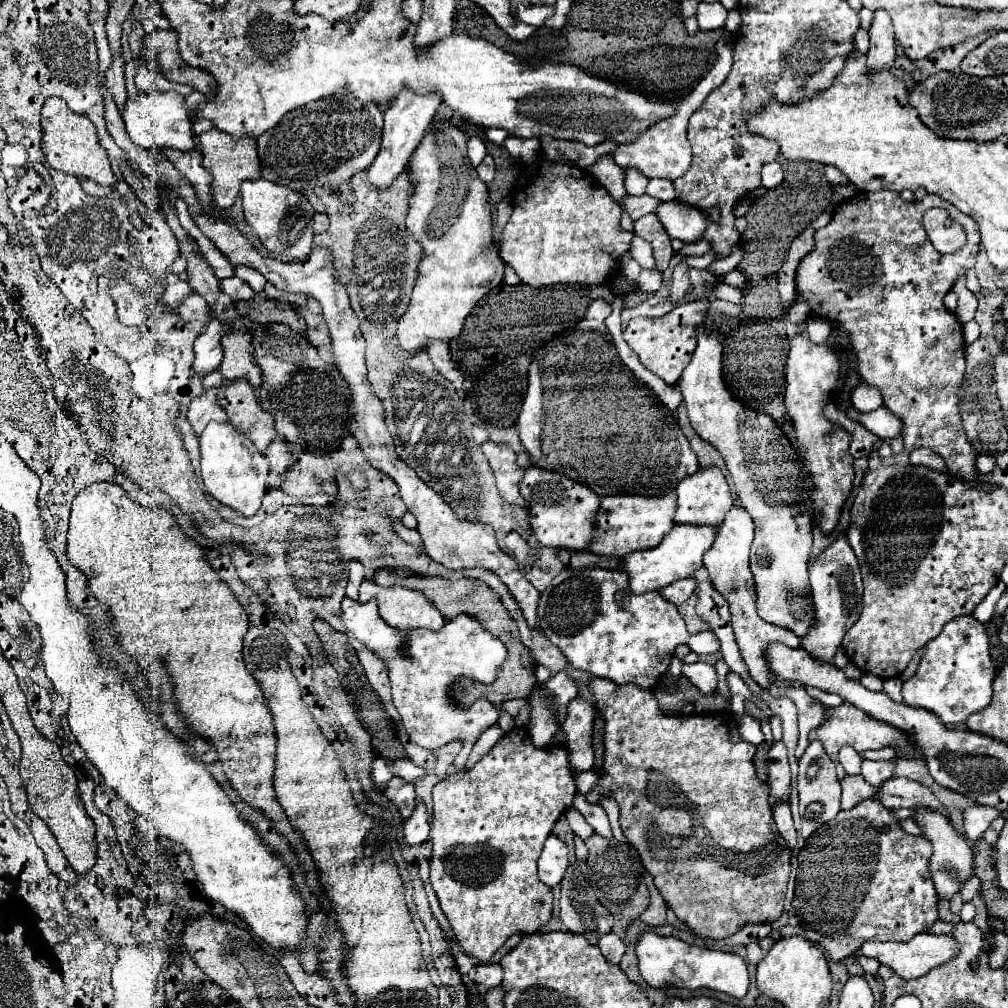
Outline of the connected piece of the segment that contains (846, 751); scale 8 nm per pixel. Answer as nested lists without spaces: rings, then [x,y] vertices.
[[[842,747],[840,753],[838,753],[838,761],[840,761],[840,765],[844,767],[844,771],[846,771],[848,775],[858,775],[858,773],[860,773],[862,757],[860,757],[860,753],[856,753],[852,747]]]

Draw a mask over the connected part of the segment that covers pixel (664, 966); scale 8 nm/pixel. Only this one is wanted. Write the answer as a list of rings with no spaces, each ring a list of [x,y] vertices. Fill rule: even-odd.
[[[644,931],[638,935],[636,941],[636,955],[640,961],[640,973],[652,987],[708,987],[722,993],[728,993],[736,999],[742,999],[748,991],[748,971],[746,963],[740,955],[726,953],[726,951],[714,951],[714,949],[702,949],[696,945],[690,945],[676,937],[662,937],[652,931]]]

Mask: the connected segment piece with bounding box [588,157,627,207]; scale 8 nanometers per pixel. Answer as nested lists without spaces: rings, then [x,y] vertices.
[[[602,157],[598,163],[594,163],[588,171],[602,187],[606,187],[606,190],[621,207],[622,198],[626,195],[626,189],[624,189],[624,173],[620,171],[620,167],[614,163],[612,157]]]

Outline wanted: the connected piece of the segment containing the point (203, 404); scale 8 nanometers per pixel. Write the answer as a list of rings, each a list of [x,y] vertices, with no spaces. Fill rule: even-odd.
[[[222,381],[220,387],[212,387],[206,393],[192,399],[192,405],[190,405],[186,417],[192,423],[196,435],[200,435],[204,431],[208,421],[228,421],[228,415],[226,415],[224,407],[220,407],[220,403],[216,403],[218,391],[224,391],[226,385],[228,385],[228,381]]]

